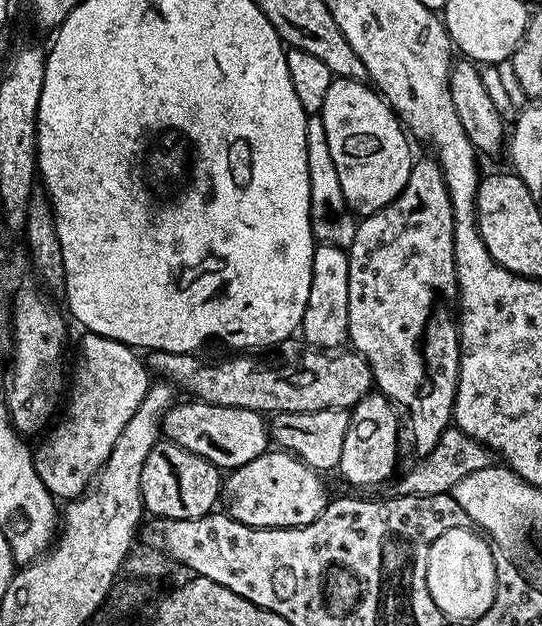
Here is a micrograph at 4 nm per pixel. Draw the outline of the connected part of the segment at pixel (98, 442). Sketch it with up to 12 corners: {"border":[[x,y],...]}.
{"border":[[82,336],[66,406],[33,450],[78,498],[153,384],[132,347]]}

